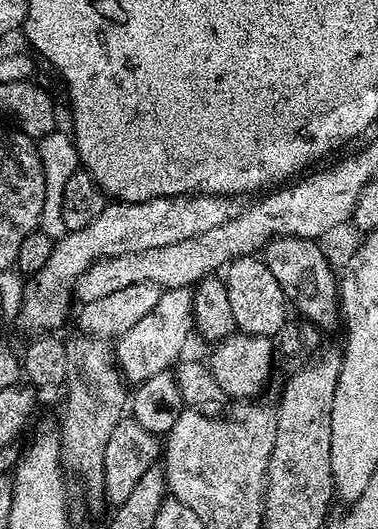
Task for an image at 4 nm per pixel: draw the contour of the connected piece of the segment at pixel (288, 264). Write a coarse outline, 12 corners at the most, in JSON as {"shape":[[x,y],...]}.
{"shape":[[273,237],[264,260],[293,312],[326,331],[340,281],[313,237]]}

